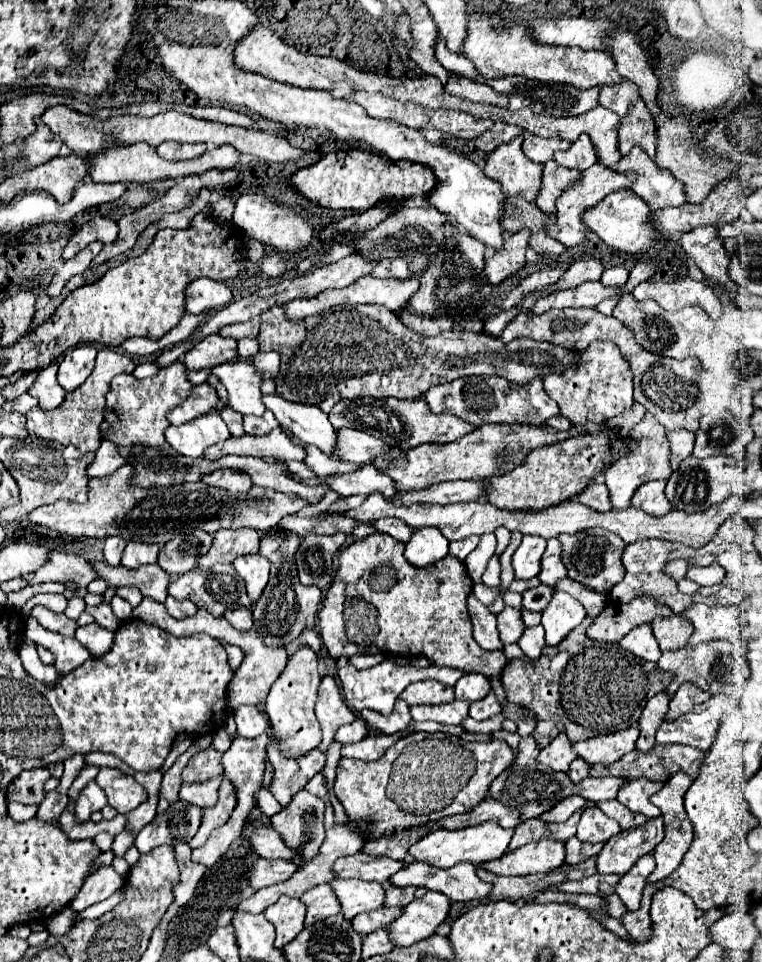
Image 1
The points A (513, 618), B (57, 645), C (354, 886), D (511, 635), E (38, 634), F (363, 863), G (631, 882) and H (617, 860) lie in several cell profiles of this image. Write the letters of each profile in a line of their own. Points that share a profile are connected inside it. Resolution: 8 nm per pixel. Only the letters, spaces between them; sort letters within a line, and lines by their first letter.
A D
B E
C
F
G
H

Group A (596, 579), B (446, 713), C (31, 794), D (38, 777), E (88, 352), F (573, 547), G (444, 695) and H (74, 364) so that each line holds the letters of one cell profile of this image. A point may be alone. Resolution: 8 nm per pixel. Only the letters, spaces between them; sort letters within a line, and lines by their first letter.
A F
B
C D
E H
G

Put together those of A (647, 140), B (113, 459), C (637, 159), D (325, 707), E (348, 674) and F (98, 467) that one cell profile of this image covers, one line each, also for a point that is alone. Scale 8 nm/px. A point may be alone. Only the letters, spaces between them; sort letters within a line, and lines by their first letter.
A
B F
C
D
E

